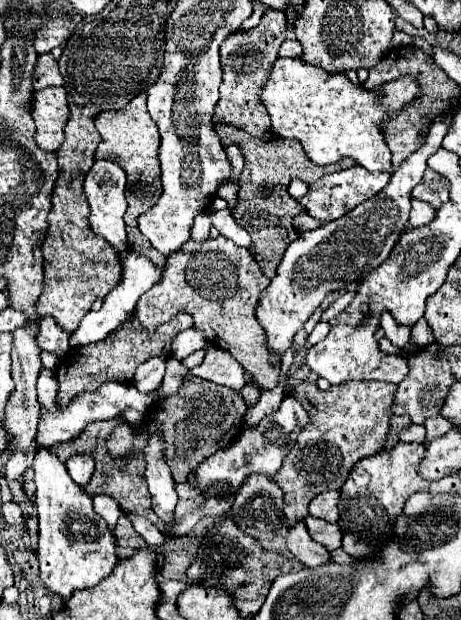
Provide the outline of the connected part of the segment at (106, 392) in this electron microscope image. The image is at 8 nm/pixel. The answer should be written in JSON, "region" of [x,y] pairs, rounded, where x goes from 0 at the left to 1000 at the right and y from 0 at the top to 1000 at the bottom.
{"region":[[[95,594],[82,608],[82,645],[91,655],[91,677],[82,684],[82,716],[91,719],[113,719],[121,713],[152,713],[161,710],[191,681],[204,677],[243,677],[269,668],[273,658],[291,658],[310,668],[332,650],[332,644],[323,637],[299,632],[286,619],[260,616],[230,616],[217,629],[208,632],[182,632],[178,639],[165,639],[161,648],[152,648],[143,658],[126,661],[117,655],[117,642],[126,632],[126,615],[119,600]]]}

